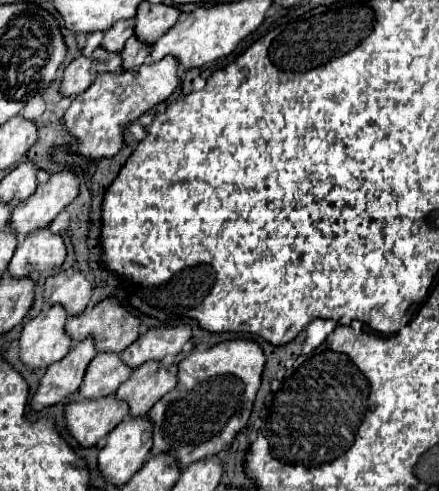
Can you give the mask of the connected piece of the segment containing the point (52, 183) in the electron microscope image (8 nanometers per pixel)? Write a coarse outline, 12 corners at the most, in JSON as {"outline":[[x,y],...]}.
{"outline":[[72,170],[12,206],[18,234],[48,226],[78,196]]}

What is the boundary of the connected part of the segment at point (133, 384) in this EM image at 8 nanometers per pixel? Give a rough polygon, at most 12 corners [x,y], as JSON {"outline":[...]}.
{"outline":[[150,360],[116,390],[142,416],[176,384],[176,370]]}

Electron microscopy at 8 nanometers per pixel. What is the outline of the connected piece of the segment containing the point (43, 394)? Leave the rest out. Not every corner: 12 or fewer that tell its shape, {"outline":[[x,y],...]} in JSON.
{"outline":[[94,338],[48,366],[32,410],[76,392],[94,356]]}

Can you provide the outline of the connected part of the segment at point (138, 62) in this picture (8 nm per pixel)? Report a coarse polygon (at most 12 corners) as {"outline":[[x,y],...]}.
{"outline":[[138,36],[122,50],[124,70],[148,62],[152,44]]}

